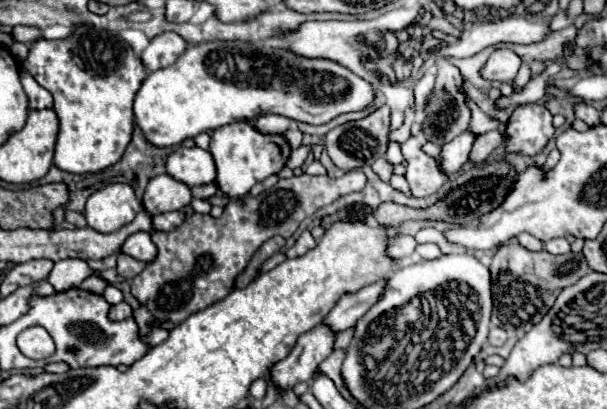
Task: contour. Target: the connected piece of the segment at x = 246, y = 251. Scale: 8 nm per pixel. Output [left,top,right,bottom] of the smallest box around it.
[132,171,366,323]

